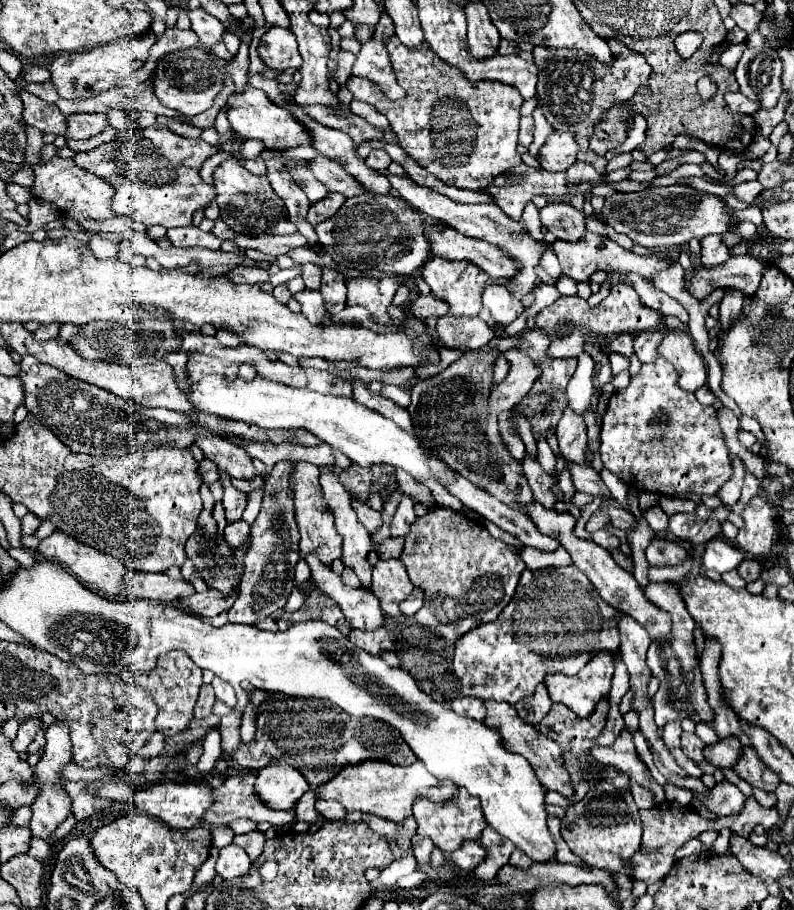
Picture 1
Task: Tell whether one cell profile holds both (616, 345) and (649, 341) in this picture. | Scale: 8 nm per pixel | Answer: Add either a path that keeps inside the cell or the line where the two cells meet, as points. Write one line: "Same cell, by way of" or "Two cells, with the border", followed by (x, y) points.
Two cells, with the border (634, 335), (634, 340), (632, 343), (634, 355)

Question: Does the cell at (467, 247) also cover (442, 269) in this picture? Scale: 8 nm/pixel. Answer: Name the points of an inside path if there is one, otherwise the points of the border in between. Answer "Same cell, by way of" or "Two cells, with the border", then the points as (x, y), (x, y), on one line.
Two cells, with the border (432, 257), (446, 258), (447, 260), (470, 260), (475, 266), (479, 266), (481, 270), (484, 270), (493, 278), (512, 277)

